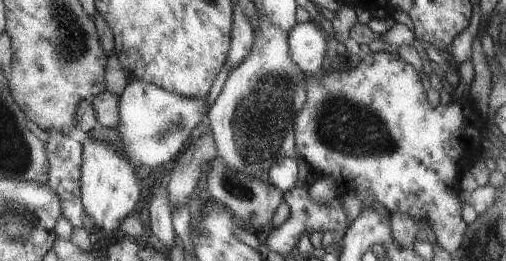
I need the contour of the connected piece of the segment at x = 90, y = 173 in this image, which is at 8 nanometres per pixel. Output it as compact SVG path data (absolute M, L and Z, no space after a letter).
M85 133L82 145L80 165L80 200L85 213L91 216L94 227L114 238L120 237L118 226L122 218L132 212L136 202L141 200L140 182L134 174L134 167L116 150L116 144L93 139Z

